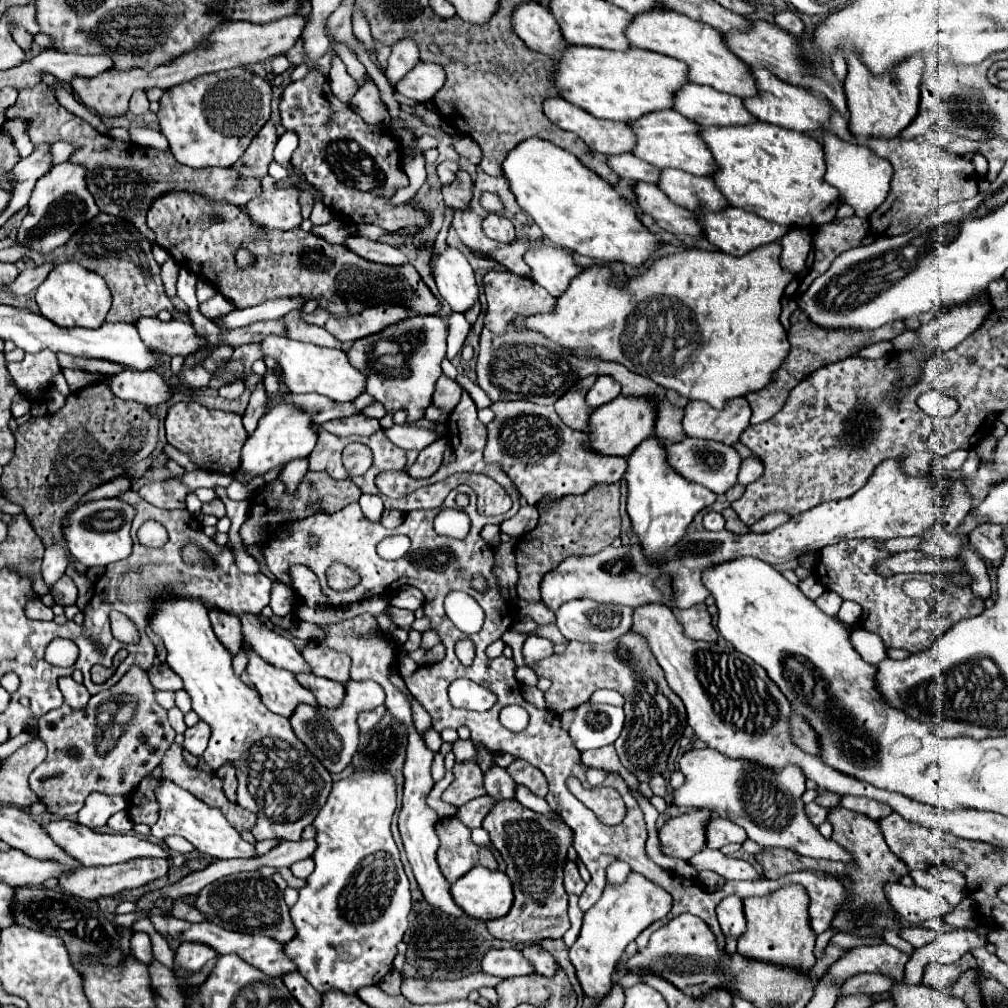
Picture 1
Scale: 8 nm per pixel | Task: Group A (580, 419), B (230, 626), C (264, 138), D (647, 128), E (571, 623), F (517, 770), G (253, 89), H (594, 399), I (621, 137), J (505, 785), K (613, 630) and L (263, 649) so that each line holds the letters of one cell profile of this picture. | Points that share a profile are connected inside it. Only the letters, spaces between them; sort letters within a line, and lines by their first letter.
A
B
C
D
E K
F
G
H
I
J
L

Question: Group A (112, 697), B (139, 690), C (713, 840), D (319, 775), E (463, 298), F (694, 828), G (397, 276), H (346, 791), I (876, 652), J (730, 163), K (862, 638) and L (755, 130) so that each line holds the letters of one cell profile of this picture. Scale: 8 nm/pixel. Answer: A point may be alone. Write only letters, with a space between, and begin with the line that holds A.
A B
C
D
E
F
G
H
I K
J L

